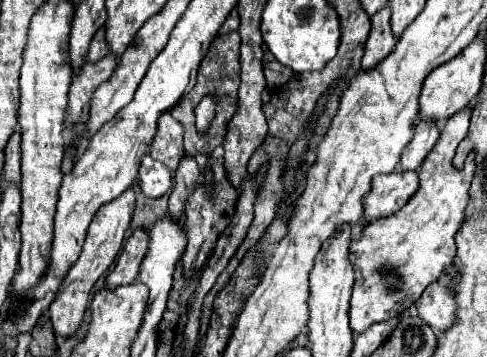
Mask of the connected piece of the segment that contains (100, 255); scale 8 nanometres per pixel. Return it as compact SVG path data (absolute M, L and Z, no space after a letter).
M128 190L124 192L124 196L118 196L116 200L104 204L100 212L96 214L96 220L92 220L92 228L88 228L88 236L84 242L84 252L80 254L76 264L72 264L72 268L68 270L68 276L64 276L64 284L60 284L60 292L56 292L56 300L50 304L50 320L54 324L54 332L58 338L70 338L78 332L80 322L84 320L84 314L90 304L92 286L108 270L108 266L116 260L122 248L126 230L130 226L134 200L136 200L134 192Z

